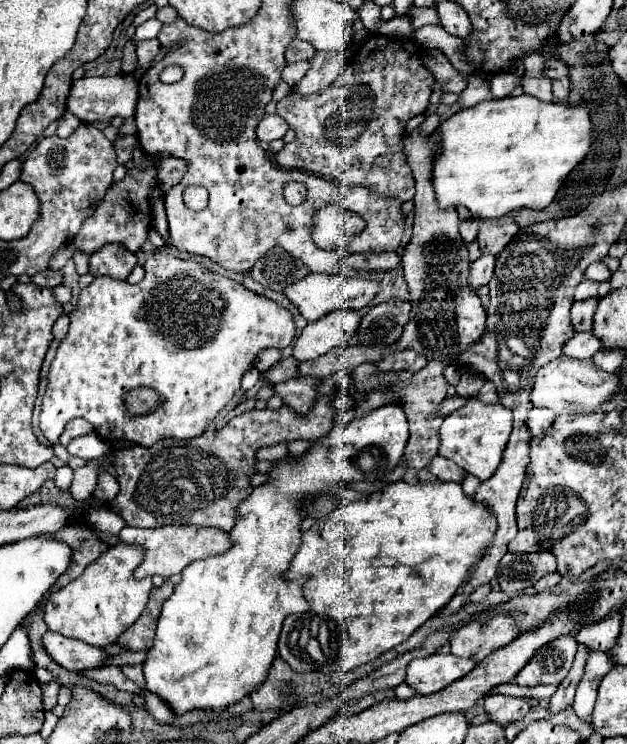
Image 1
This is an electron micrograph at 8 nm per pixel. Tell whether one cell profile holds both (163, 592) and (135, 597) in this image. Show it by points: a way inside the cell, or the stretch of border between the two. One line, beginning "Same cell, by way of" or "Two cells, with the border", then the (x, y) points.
Two cells, with the border (117, 643), (118, 638), (138, 621), (142, 612), (146, 609), (153, 587)

